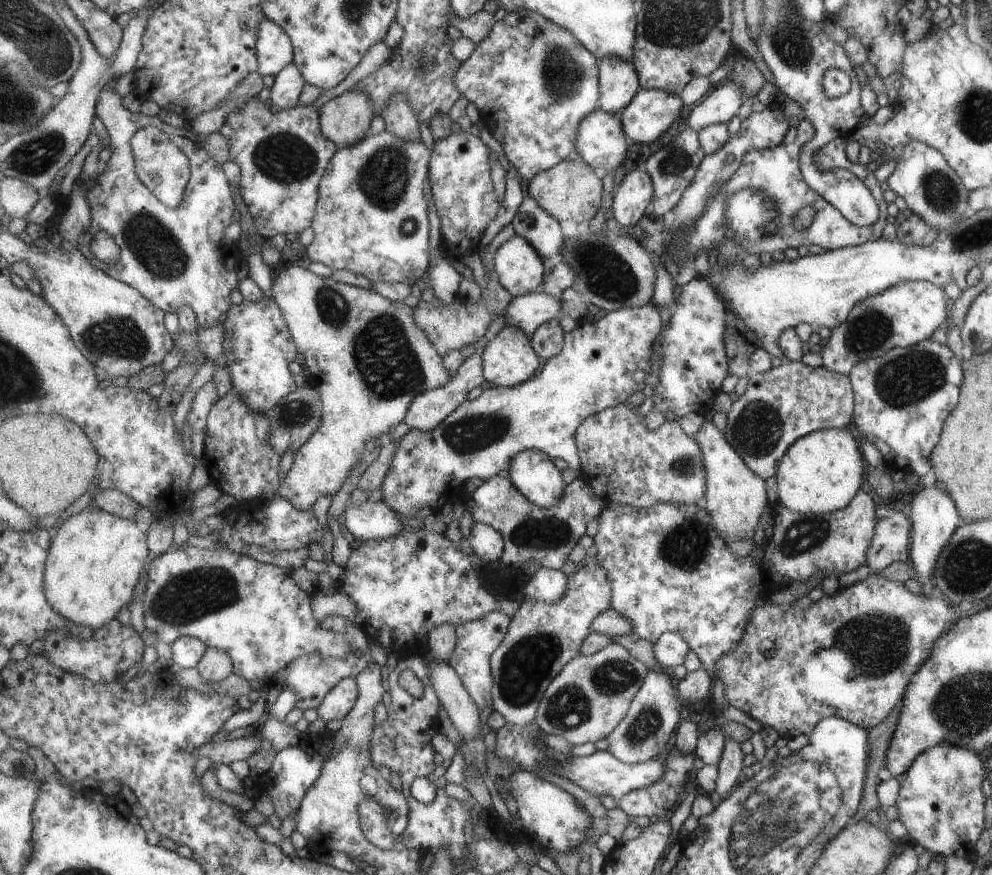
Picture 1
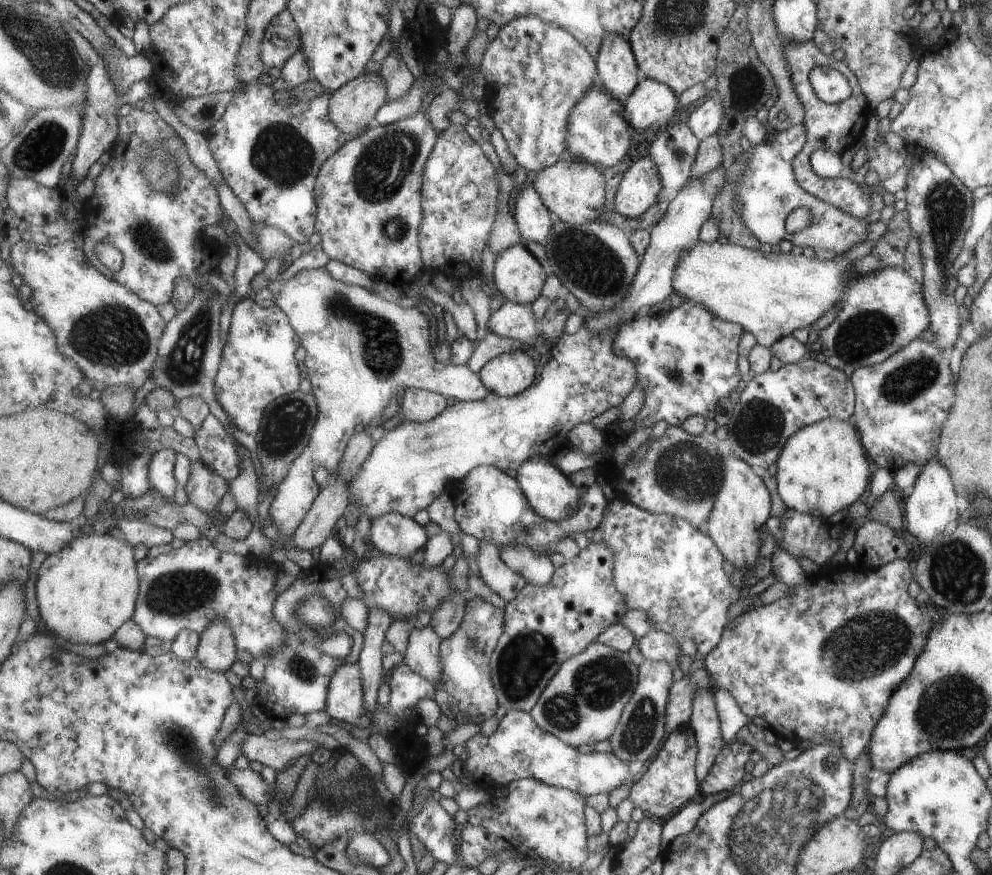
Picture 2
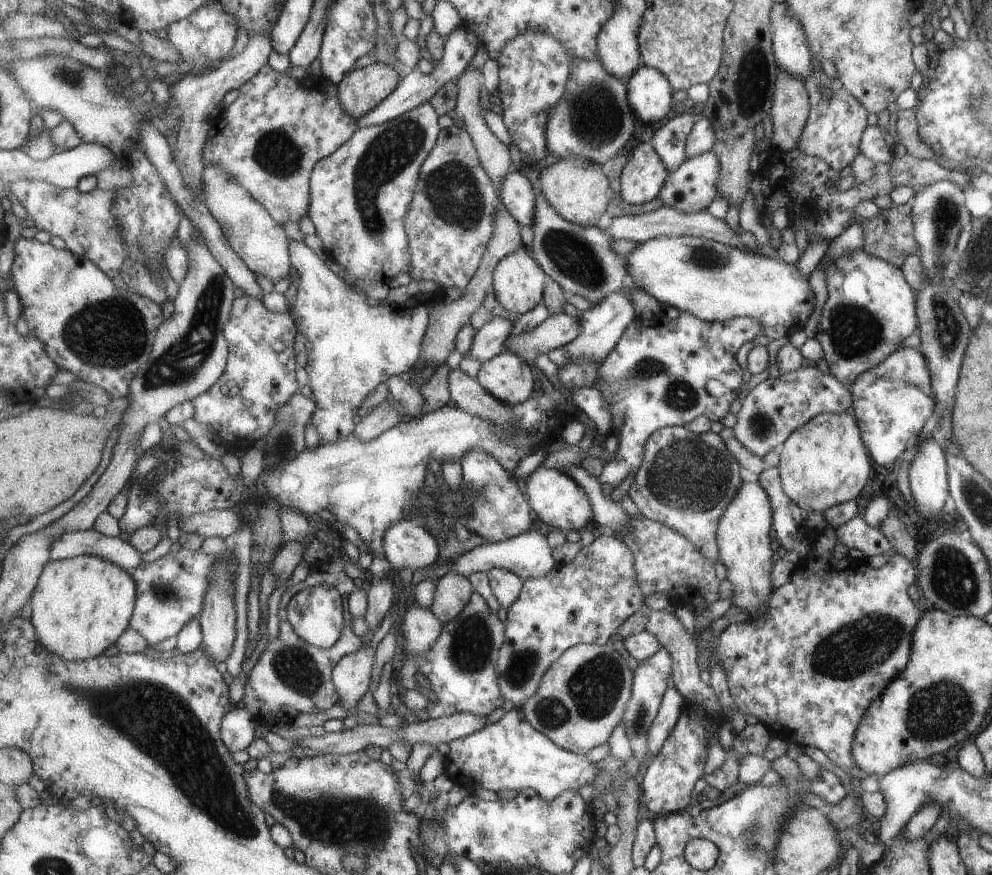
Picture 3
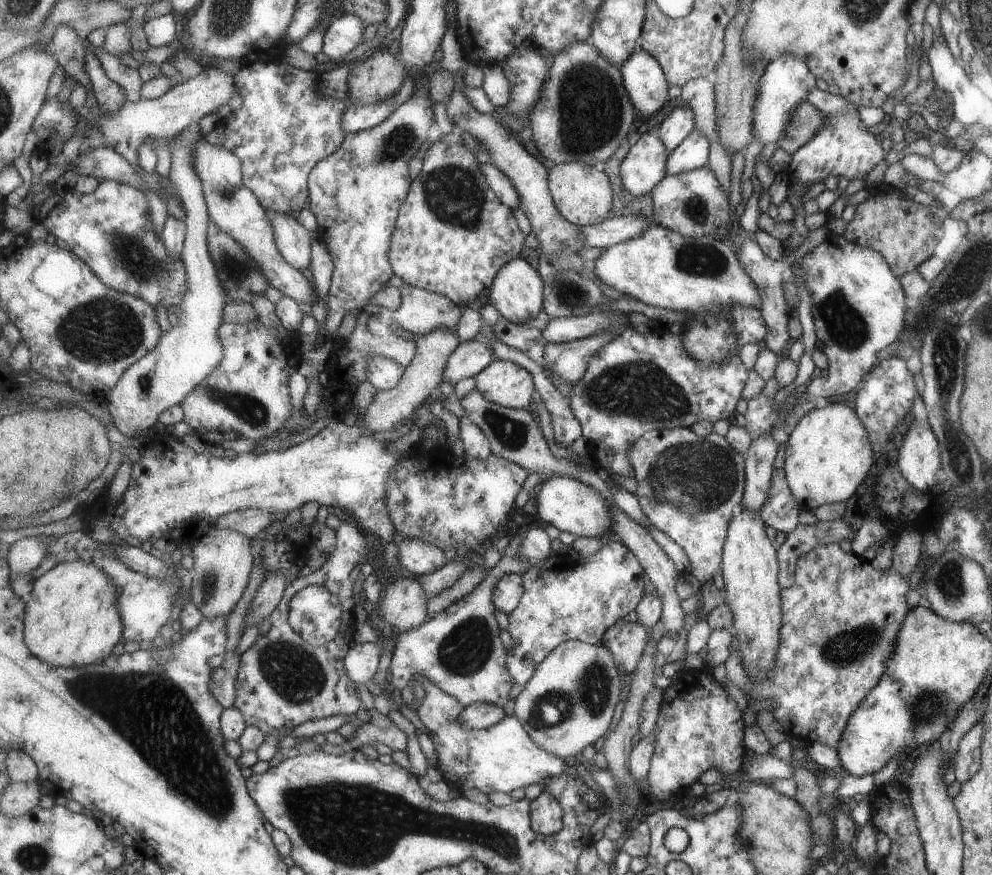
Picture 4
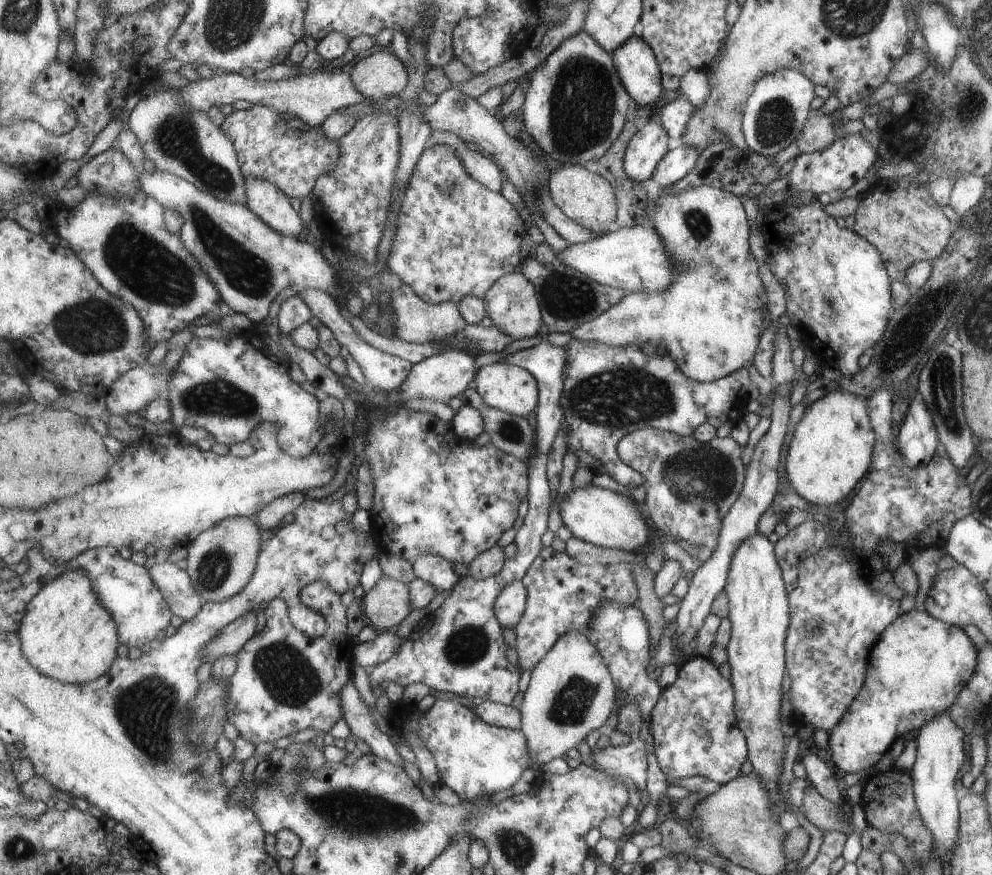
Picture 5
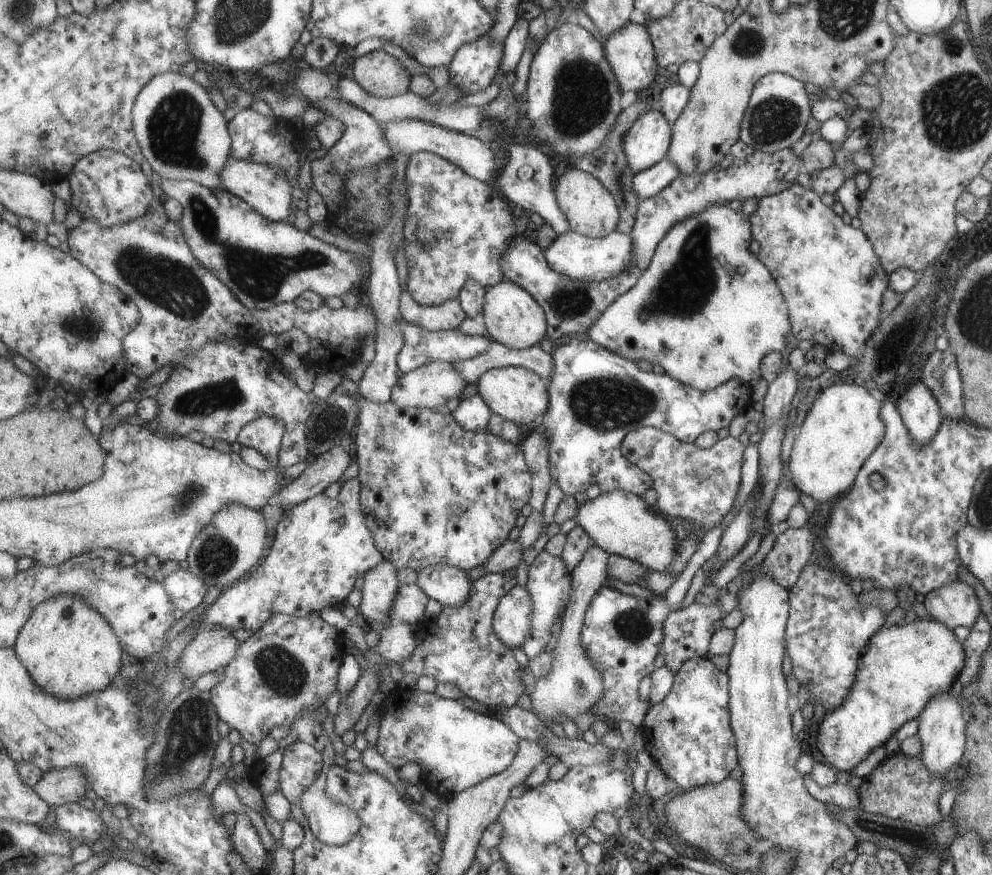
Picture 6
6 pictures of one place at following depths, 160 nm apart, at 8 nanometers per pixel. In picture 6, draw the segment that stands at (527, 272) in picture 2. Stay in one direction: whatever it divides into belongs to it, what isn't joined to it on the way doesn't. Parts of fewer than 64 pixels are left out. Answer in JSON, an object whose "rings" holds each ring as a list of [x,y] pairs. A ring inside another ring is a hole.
{"rings":[[[500,282],[489,288],[486,294],[482,321],[486,334],[510,349],[528,349],[539,344],[547,344],[548,318],[545,309],[536,298],[517,283]]]}

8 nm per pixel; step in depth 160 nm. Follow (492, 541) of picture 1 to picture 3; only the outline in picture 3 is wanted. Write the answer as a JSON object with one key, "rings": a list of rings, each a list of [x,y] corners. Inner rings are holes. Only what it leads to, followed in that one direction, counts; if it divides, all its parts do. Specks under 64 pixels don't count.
{"rings":[[[494,568],[487,573],[497,600],[504,608],[509,609],[521,596],[525,579],[507,569]]]}

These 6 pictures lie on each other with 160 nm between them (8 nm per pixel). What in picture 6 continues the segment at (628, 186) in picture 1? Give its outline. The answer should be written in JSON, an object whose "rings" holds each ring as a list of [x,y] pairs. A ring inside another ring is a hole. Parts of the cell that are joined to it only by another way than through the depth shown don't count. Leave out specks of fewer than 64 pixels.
{"rings":[[[662,109],[642,114],[624,138],[628,161],[635,170],[647,170],[669,154],[673,127]]]}

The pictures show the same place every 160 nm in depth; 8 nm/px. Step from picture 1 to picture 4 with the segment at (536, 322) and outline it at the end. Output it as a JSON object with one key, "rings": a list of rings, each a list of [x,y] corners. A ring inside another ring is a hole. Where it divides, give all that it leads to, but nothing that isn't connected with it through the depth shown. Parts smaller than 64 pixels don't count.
{"rings":[[[479,341],[461,343],[448,357],[442,380],[453,385],[469,376],[475,378],[495,360],[493,349]]]}

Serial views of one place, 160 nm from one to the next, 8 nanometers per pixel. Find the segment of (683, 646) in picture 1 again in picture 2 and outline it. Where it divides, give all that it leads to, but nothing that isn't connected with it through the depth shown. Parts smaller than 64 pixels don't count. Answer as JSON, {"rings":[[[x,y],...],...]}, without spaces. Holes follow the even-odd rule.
{"rings":[[[653,629],[638,639],[636,645],[644,659],[667,661],[673,666],[677,665],[678,656],[681,654],[681,642],[665,631]]]}

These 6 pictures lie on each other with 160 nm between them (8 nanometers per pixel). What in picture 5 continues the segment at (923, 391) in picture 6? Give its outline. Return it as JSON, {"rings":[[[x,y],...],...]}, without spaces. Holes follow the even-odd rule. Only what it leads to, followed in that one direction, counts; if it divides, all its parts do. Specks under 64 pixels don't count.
{"rings":[[[913,398],[897,434],[897,448],[909,467],[925,466],[936,452],[937,430],[925,402]]]}

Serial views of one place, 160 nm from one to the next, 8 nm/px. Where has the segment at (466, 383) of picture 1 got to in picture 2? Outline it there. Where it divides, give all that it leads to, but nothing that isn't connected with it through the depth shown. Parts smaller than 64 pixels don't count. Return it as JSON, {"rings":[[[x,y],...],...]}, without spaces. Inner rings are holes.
{"rings":[[[489,331],[478,342],[476,351],[473,353],[468,365],[471,367],[471,370],[479,373],[490,360],[493,360],[502,353],[511,353],[512,351],[527,351],[529,354],[532,354],[531,348],[529,348],[527,343],[518,341],[517,339],[497,336],[497,334]],[[413,387],[404,392],[401,412],[404,419],[425,422],[447,408],[447,397],[430,389]]]}

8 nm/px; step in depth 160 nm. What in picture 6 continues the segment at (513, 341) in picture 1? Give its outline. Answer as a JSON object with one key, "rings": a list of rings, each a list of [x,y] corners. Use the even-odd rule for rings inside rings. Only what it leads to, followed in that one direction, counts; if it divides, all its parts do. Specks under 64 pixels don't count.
{"rings":[[[525,367],[494,368],[488,370],[477,383],[477,390],[493,412],[500,414],[507,420],[515,421],[527,429],[535,426],[549,410],[548,382],[540,374]]]}

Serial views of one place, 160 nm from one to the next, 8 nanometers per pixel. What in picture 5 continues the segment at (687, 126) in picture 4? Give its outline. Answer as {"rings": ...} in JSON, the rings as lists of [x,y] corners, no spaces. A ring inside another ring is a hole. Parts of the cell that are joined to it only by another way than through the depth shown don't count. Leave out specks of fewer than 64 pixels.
{"rings":[[[681,94],[680,97],[664,105],[658,119],[669,133],[669,136],[677,140],[677,138],[683,136],[688,122],[691,120],[695,111],[696,106],[693,102]]]}

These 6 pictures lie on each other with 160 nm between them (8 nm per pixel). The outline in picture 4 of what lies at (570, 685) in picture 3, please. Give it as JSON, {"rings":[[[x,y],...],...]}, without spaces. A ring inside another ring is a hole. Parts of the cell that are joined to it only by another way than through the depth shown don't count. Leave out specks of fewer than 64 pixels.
{"rings":[[[568,640],[557,646],[537,667],[534,677],[516,698],[514,715],[543,750],[562,759],[577,757],[589,744],[600,746],[610,733],[611,720],[621,700],[622,676],[623,672],[617,666],[613,653],[606,646]]]}

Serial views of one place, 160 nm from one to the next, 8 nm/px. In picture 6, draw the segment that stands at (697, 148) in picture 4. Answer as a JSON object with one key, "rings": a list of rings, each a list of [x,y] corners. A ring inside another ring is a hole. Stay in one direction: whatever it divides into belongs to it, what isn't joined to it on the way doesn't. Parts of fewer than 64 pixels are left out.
{"rings":[[[667,156],[647,170],[637,172],[633,179],[633,190],[641,200],[650,199],[667,188],[682,172]]]}

